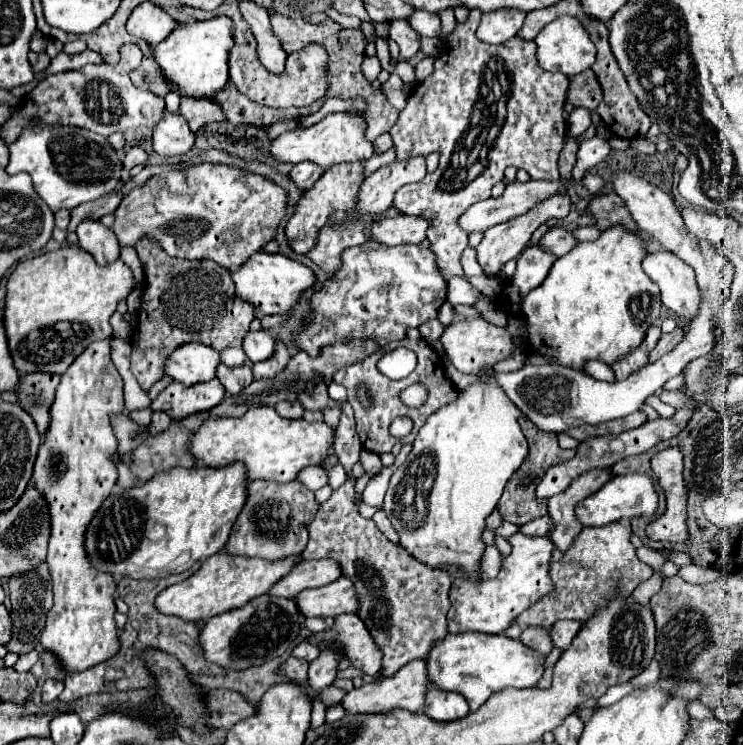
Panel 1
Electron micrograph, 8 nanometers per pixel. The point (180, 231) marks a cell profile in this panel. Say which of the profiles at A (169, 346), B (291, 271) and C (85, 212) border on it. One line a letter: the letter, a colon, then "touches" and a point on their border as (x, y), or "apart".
A: touches (178, 257)
B: touches (245, 260)
C: touches (119, 204)

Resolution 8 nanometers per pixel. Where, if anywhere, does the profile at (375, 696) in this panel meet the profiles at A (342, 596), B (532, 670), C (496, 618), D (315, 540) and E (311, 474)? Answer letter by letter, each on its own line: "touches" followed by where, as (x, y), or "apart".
A: apart
B: touches (426, 671)
C: apart
D: touches (403, 666)
E: apart

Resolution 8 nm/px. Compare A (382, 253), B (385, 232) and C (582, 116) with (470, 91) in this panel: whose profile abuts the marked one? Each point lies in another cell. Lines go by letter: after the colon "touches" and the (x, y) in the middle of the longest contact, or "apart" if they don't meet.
A: touches (435, 259)
B: touches (419, 217)
C: touches (566, 127)

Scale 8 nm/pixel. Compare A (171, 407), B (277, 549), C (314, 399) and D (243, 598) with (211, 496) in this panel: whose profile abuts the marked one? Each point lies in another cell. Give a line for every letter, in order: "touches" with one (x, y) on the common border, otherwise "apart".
A: apart
B: touches (238, 515)
C: apart
D: touches (212, 555)

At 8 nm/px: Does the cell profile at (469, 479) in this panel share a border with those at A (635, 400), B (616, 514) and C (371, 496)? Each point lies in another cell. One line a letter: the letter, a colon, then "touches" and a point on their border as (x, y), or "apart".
A: touches (507, 395)
B: apart
C: touches (389, 484)

